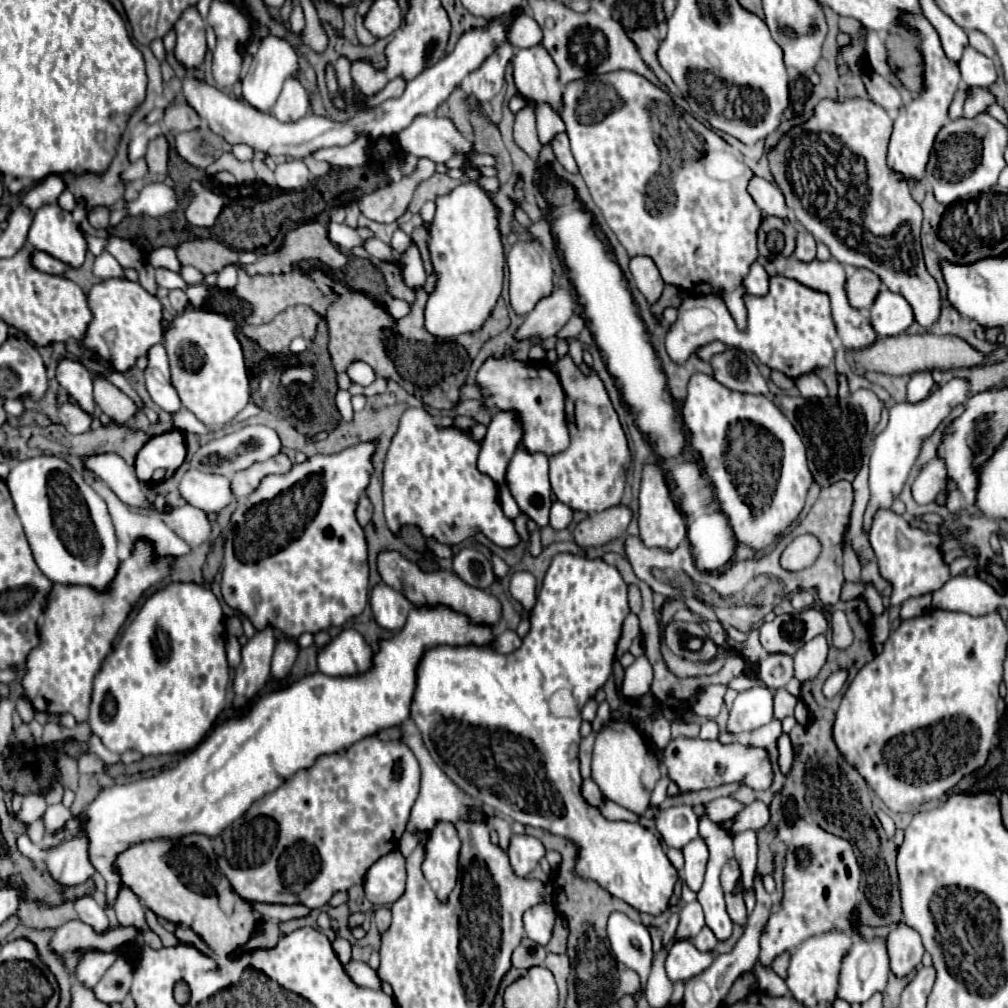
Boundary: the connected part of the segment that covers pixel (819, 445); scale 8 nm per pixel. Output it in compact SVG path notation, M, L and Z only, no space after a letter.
M854 390L846 402L838 398L810 398L808 404L798 404L798 396L774 396L774 404L780 402L780 410L792 418L792 426L802 436L808 448L808 462L814 474L814 480L820 486L828 486L838 480L852 482L858 468L862 466L862 454L872 442L872 430L880 420L882 402L872 390Z

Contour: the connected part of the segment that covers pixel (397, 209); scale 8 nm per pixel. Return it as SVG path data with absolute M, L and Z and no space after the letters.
M420 158L412 176L408 174L384 188L374 190L372 194L364 194L358 200L362 214L374 222L394 222L406 212L406 206L412 200L414 190L420 186L420 182L434 174L434 168L436 164L432 160Z

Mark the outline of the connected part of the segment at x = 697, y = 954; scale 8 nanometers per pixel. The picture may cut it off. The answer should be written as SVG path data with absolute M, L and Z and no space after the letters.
M692 940L674 942L674 946L670 948L670 954L666 958L666 972L672 982L676 982L676 980L686 982L692 976L704 972L712 964L712 960L714 960L712 954L694 948Z

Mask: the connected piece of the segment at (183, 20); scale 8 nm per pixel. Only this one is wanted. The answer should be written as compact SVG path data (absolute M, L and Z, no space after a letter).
M196 8L184 10L184 14L174 24L176 30L176 46L174 58L178 64L190 68L202 66L208 46L206 46L206 24Z

